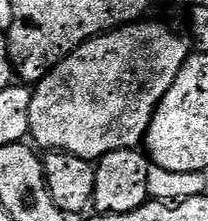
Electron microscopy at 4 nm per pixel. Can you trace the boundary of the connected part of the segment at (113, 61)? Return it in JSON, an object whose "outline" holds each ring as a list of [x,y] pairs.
{"outline":[[[131,24],[90,39],[33,87],[29,137],[35,138],[33,141],[43,151],[97,160],[108,152],[133,150],[143,145],[154,110],[192,53],[185,37],[177,38],[158,26],[146,25]]]}

